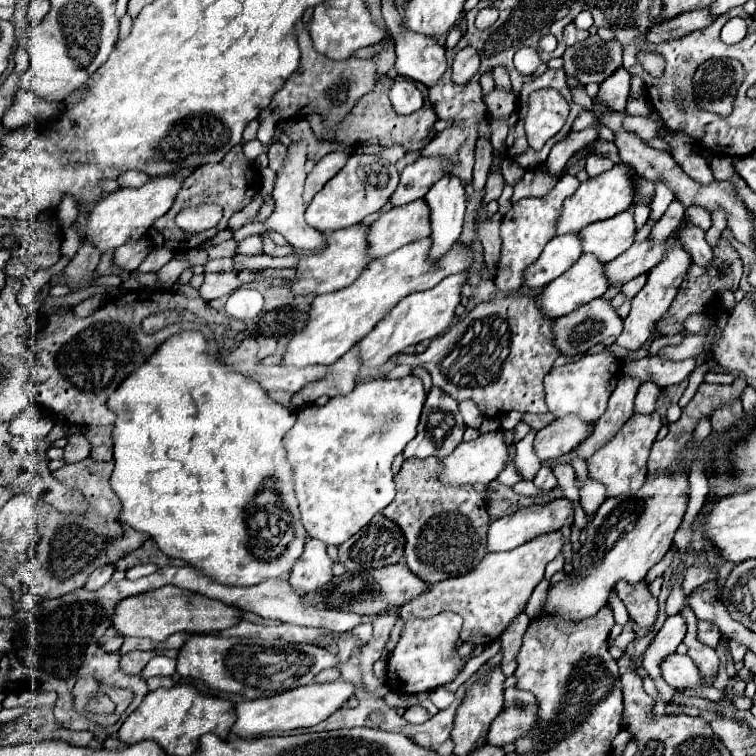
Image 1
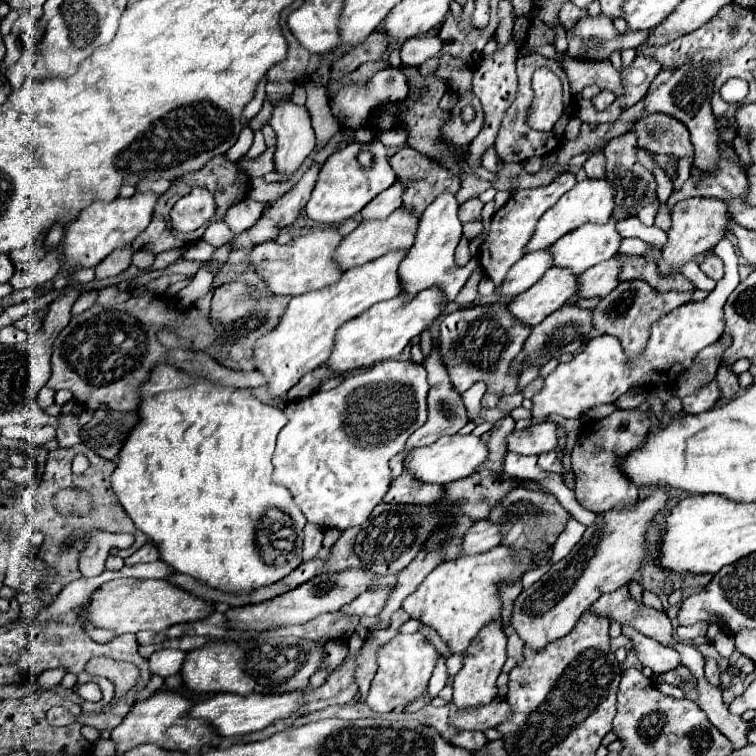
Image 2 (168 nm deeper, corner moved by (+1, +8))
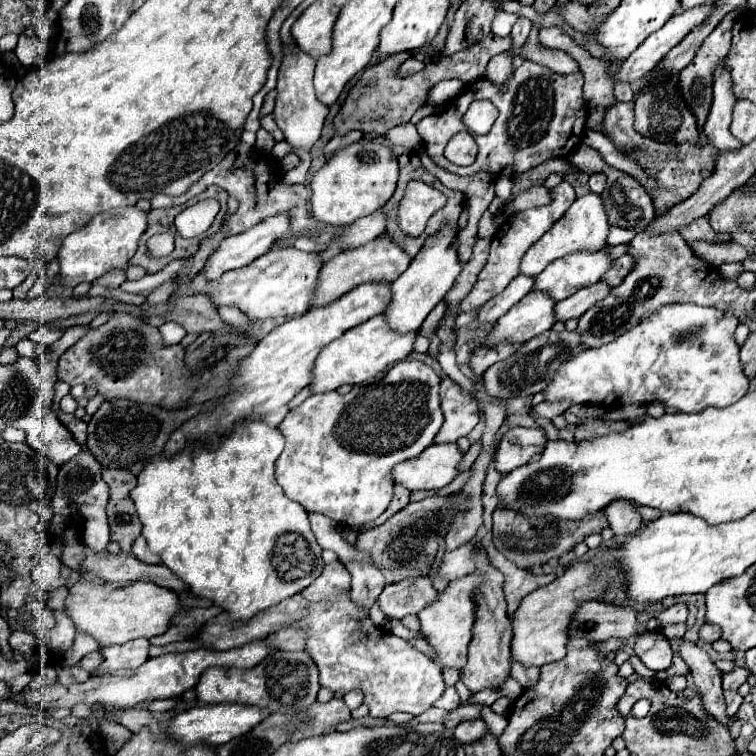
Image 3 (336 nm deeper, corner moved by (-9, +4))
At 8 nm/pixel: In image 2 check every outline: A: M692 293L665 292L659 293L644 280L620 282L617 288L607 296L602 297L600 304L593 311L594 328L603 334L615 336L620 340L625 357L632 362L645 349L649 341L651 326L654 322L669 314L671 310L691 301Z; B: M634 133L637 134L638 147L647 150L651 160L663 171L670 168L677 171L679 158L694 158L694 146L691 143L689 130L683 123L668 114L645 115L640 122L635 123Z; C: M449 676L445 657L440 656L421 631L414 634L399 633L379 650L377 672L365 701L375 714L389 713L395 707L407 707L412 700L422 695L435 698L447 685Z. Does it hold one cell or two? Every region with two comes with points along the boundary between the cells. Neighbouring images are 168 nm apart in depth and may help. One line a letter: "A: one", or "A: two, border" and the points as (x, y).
A: one
B: two, border (649, 152), (670, 153), (678, 158)
C: two, border (439, 654), (427, 682), (427, 693)

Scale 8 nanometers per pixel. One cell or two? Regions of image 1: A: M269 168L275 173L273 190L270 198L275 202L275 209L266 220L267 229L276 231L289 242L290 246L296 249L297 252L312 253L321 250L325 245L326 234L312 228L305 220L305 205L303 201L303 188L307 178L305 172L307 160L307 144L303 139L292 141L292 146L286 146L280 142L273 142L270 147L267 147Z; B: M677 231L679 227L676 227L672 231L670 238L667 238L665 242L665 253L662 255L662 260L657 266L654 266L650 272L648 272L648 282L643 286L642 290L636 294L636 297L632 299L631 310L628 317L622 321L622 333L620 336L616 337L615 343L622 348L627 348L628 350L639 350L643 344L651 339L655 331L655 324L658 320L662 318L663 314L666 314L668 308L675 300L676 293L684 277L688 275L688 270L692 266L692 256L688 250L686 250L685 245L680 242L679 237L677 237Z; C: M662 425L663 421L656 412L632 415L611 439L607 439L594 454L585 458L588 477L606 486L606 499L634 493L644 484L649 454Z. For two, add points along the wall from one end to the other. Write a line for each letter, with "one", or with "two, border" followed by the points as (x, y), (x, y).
A: two, border (287, 148), (281, 168), (275, 173)
B: one
C: one

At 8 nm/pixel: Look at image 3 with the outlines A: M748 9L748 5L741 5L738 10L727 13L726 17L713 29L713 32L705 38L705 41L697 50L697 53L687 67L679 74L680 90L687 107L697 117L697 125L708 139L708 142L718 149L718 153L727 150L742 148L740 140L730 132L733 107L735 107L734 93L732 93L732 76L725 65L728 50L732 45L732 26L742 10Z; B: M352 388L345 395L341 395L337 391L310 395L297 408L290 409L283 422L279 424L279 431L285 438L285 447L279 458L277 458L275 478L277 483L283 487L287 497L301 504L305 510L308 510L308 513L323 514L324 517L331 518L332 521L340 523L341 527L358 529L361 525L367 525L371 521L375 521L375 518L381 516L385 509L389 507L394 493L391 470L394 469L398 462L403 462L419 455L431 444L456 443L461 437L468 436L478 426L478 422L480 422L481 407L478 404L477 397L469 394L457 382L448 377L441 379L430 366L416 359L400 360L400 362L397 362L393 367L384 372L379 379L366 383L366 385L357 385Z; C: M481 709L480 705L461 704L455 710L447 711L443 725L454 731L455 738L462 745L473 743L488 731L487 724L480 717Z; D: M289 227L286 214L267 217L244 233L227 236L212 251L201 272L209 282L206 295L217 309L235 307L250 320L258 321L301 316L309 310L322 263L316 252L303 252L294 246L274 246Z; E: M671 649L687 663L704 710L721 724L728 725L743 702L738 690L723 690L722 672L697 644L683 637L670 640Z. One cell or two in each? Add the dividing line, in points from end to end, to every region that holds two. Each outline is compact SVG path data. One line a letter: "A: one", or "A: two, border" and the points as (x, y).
A: two, border (724, 60), (722, 59), (712, 72), (710, 108), (700, 128)
B: two, border (441, 379), (438, 396), (443, 414), (443, 423), (433, 439), (434, 442)
C: two, border (480, 717), (467, 718), (460, 722), (454, 730)
D: two, border (273, 245), (268, 251), (249, 263), (234, 269), (228, 269), (217, 279), (209, 282)
E: two, border (724, 690), (724, 714), (730, 720)

